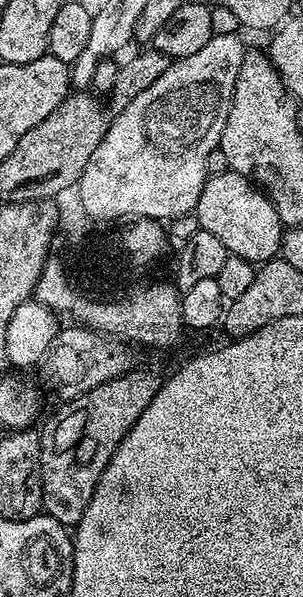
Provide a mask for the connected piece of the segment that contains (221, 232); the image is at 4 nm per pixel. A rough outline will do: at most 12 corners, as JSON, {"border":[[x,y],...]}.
{"border":[[209,176],[194,219],[253,266],[280,251],[276,207],[249,177]]}

